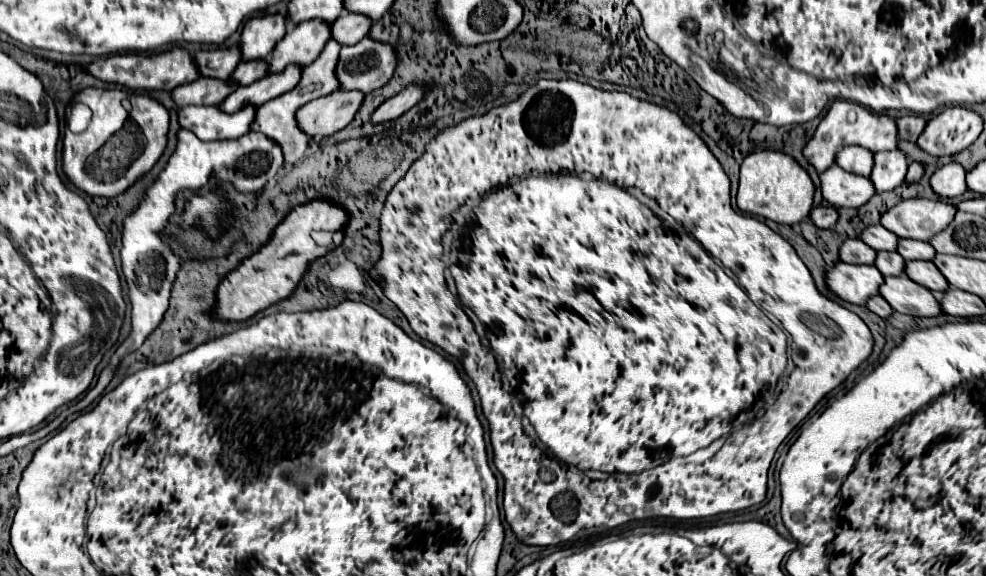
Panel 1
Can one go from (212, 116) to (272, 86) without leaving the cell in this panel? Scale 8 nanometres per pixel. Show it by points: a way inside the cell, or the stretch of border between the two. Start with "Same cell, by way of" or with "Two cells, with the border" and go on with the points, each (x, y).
Two cells, with the border (219, 106), (224, 113), (229, 114), (237, 113), (240, 109), (250, 105), (257, 108)

